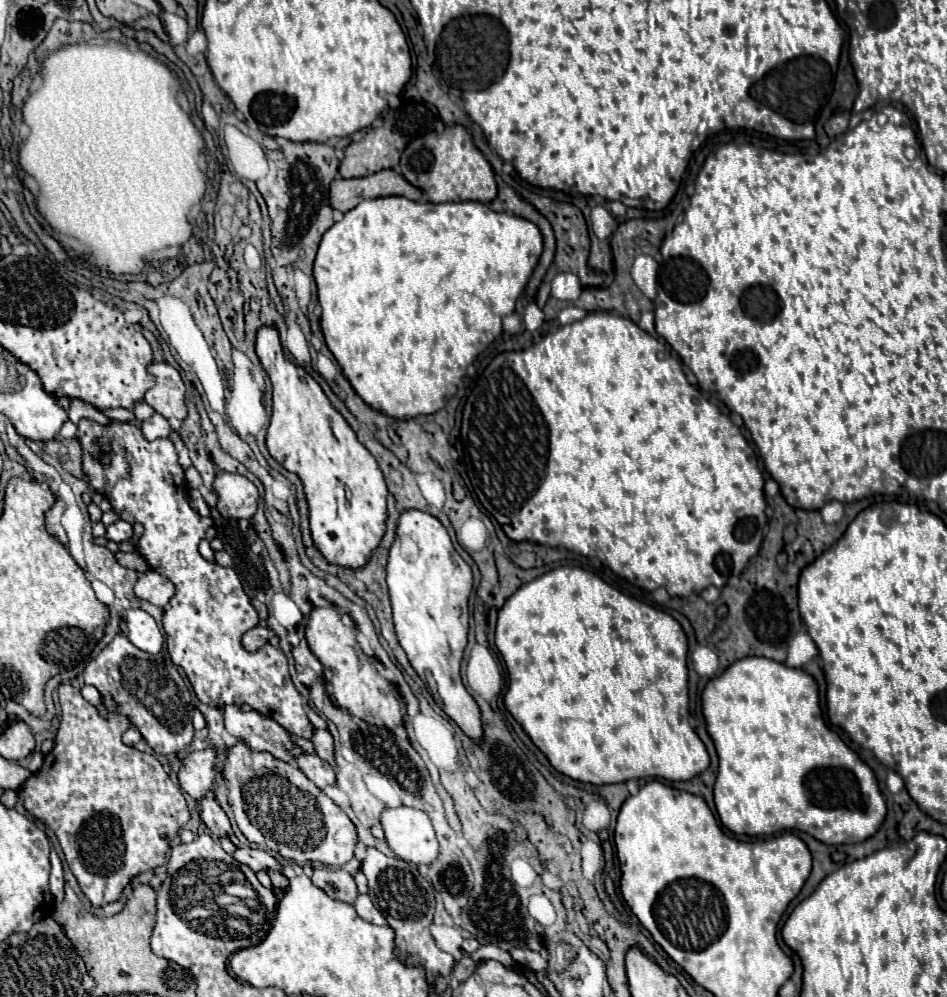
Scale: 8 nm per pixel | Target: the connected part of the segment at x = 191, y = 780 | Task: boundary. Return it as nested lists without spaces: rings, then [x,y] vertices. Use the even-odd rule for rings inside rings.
[[[207,748],[201,752],[189,752],[181,760],[177,782],[181,790],[195,800],[201,800],[205,794],[213,792],[213,758],[215,752]]]

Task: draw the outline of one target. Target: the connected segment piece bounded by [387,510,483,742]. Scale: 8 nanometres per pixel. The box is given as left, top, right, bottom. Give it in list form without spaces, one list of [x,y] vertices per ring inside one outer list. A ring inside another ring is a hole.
[[[407,510],[403,512],[397,528],[395,542],[389,552],[389,562],[387,562],[387,586],[391,594],[391,604],[393,604],[393,622],[395,622],[395,632],[401,648],[405,650],[413,670],[421,676],[421,680],[427,686],[427,692],[433,696],[435,704],[463,730],[465,736],[469,736],[473,742],[483,740],[483,726],[481,726],[481,714],[479,706],[473,700],[473,696],[467,692],[467,688],[461,682],[461,658],[463,650],[467,646],[467,600],[473,588],[473,574],[469,564],[457,554],[453,548],[447,530],[443,524],[419,510]]]

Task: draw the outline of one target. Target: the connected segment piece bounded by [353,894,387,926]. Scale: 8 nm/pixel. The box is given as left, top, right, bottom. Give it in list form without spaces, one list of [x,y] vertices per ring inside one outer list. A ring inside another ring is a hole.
[[[359,894],[357,900],[353,902],[353,908],[355,908],[355,912],[357,912],[363,920],[367,920],[367,922],[371,922],[371,924],[377,924],[377,926],[385,926],[385,924],[387,924],[387,922],[385,922],[385,916],[371,904],[371,898],[369,898],[367,894]]]

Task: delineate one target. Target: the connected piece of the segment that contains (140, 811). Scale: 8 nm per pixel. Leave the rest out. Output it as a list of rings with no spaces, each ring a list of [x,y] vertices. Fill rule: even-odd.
[[[69,684],[59,686],[59,704],[61,724],[55,736],[55,748],[45,756],[43,766],[19,788],[19,798],[33,818],[41,820],[57,834],[65,860],[83,894],[95,908],[101,908],[115,902],[135,876],[165,864],[171,836],[175,836],[179,828],[189,822],[189,810],[183,792],[175,782],[171,782],[159,760],[153,754],[139,752],[121,740],[123,732],[131,726],[127,716],[109,706],[107,718],[103,718],[97,708]]]

